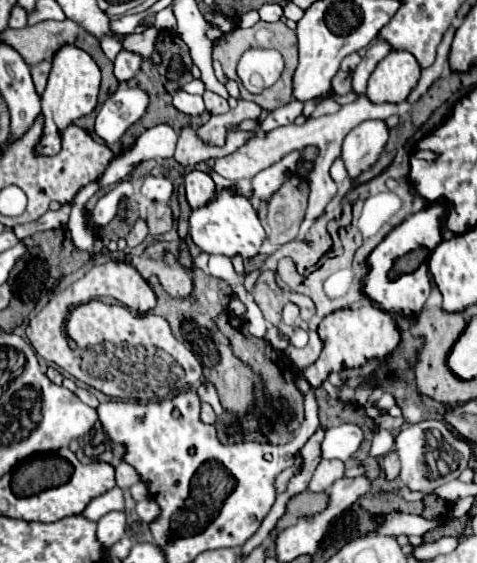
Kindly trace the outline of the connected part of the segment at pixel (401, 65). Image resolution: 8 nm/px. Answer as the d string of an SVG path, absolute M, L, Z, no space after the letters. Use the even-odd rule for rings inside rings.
M390 51L370 75L366 97L374 103L402 103L408 99L418 79L418 61L406 51Z

